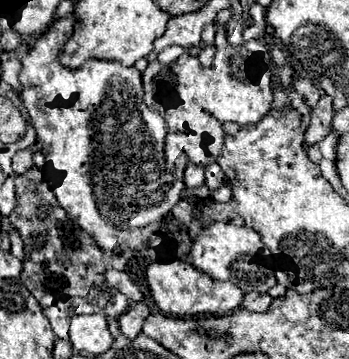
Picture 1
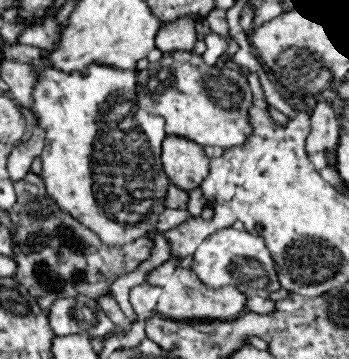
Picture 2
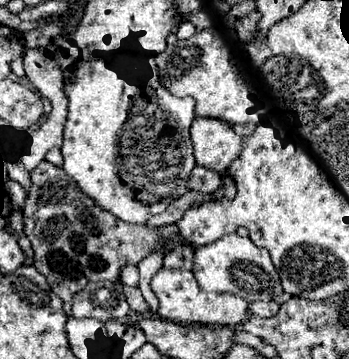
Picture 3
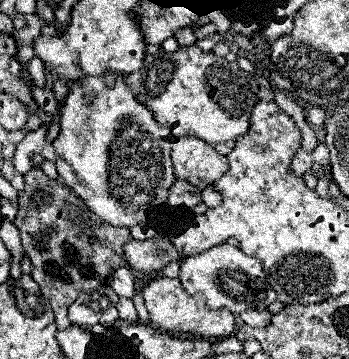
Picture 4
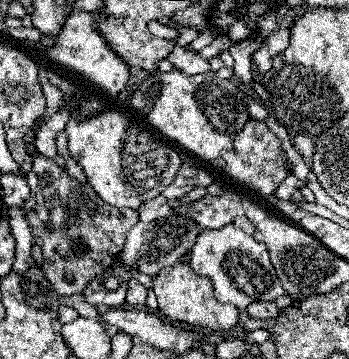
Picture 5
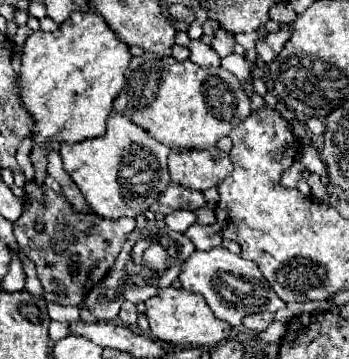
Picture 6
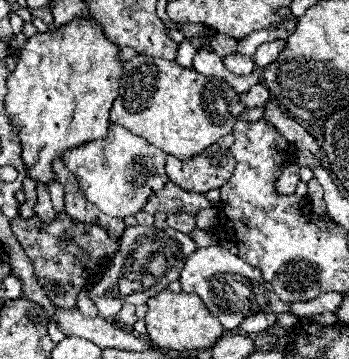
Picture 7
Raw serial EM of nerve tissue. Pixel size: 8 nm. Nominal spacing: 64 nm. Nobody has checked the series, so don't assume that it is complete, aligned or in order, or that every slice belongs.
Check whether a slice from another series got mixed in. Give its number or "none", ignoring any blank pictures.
none

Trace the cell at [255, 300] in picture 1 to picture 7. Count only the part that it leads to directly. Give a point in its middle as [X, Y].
[255, 324]

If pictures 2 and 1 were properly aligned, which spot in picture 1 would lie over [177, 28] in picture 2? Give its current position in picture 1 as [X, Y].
[179, 30]

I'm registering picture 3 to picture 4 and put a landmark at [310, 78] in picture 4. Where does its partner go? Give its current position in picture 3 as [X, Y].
[288, 93]

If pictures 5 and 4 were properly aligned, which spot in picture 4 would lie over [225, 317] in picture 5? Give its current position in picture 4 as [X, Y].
[219, 328]

